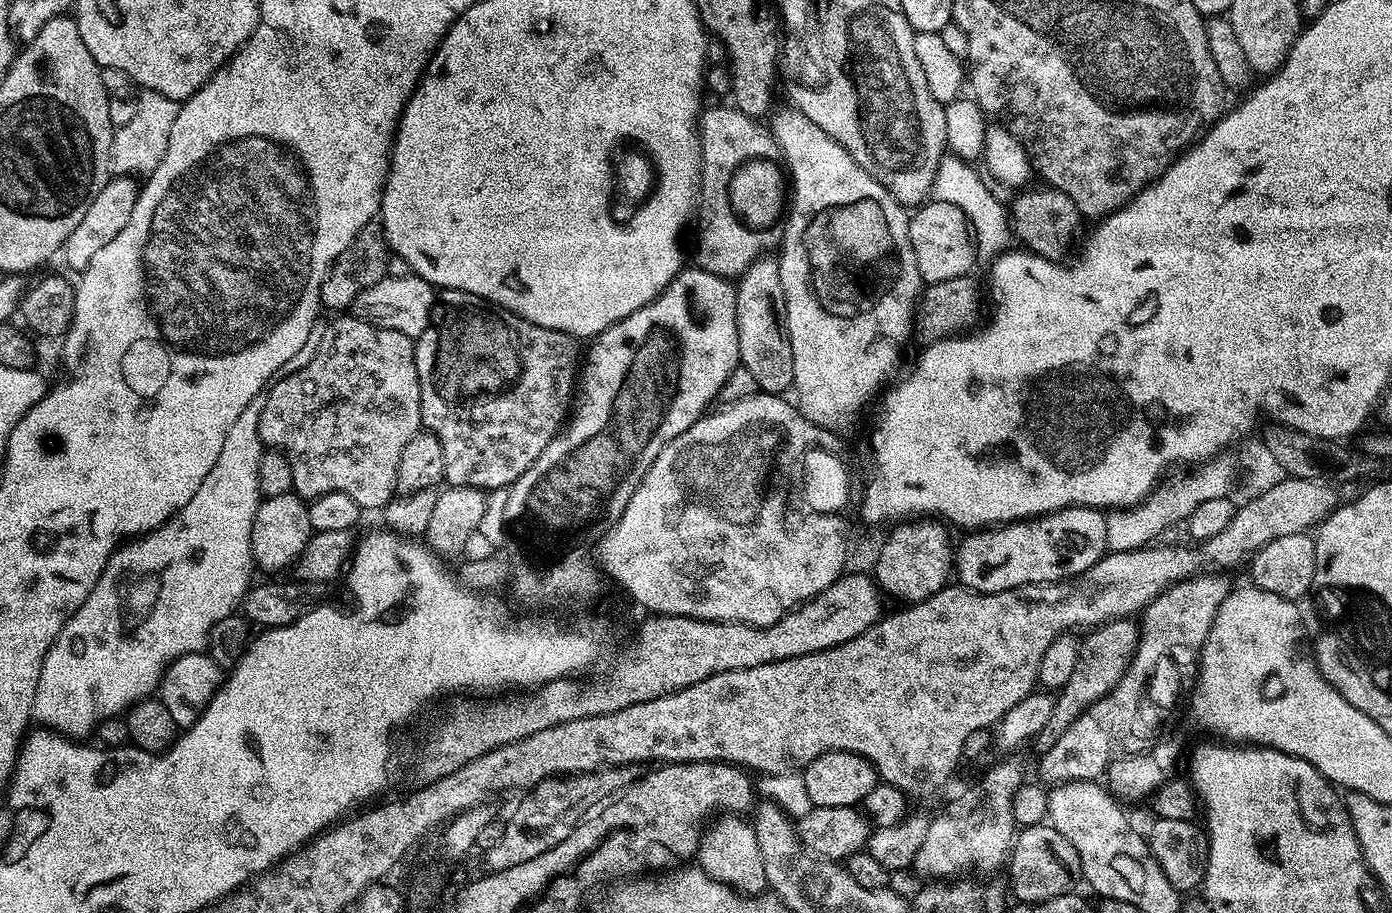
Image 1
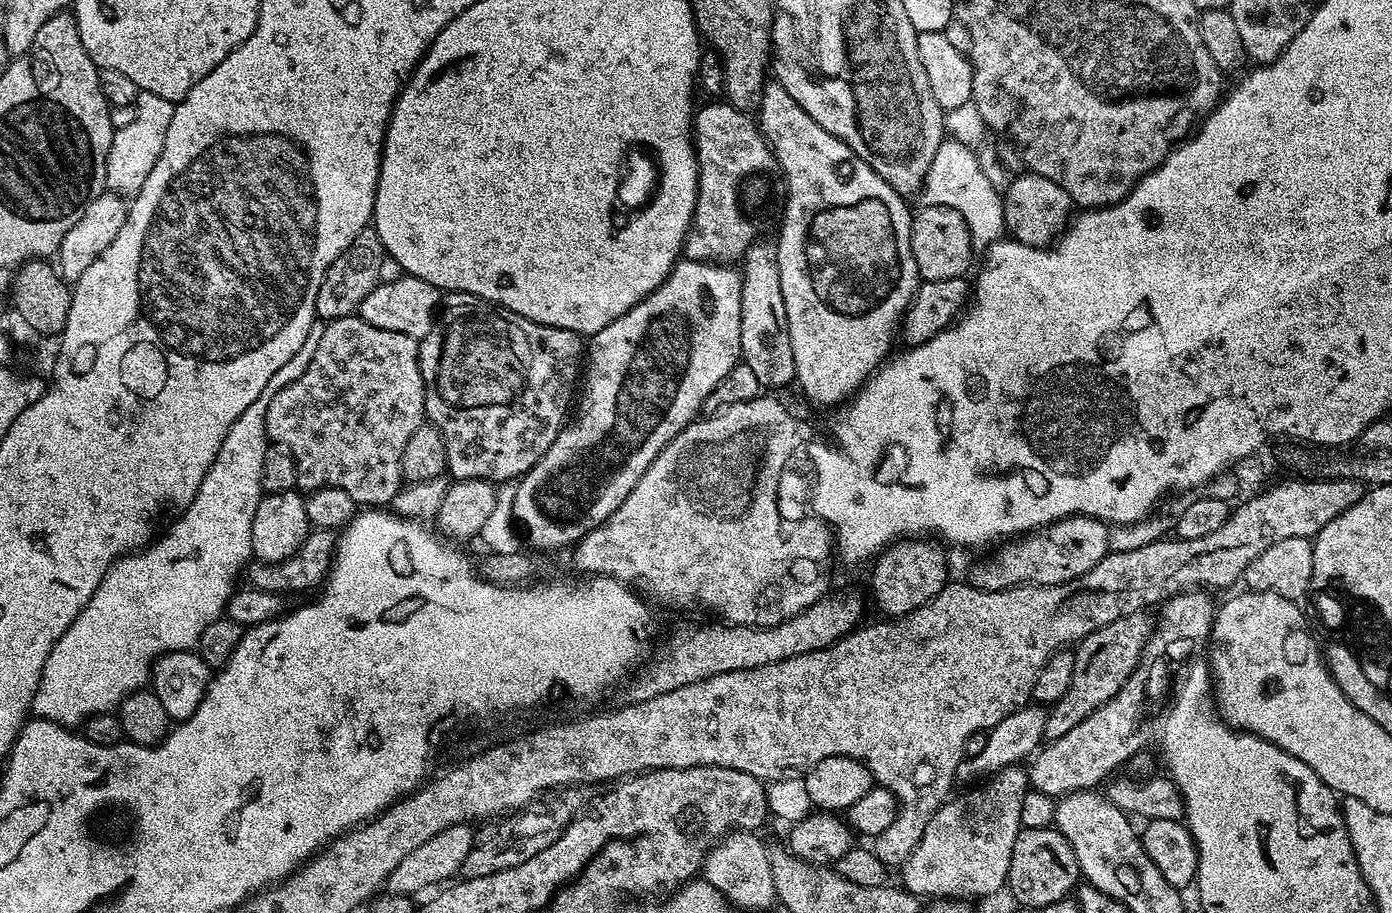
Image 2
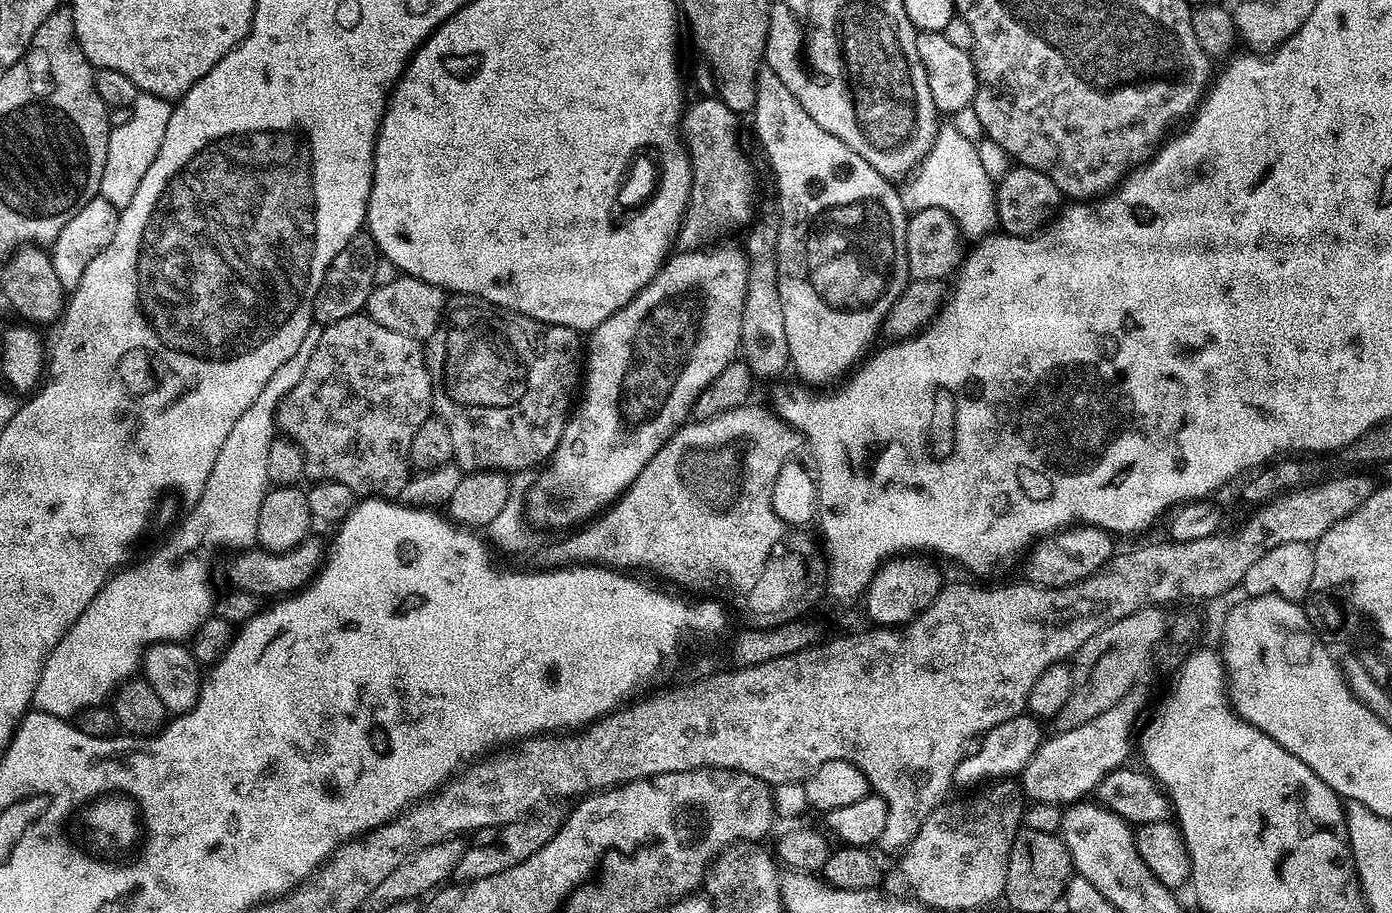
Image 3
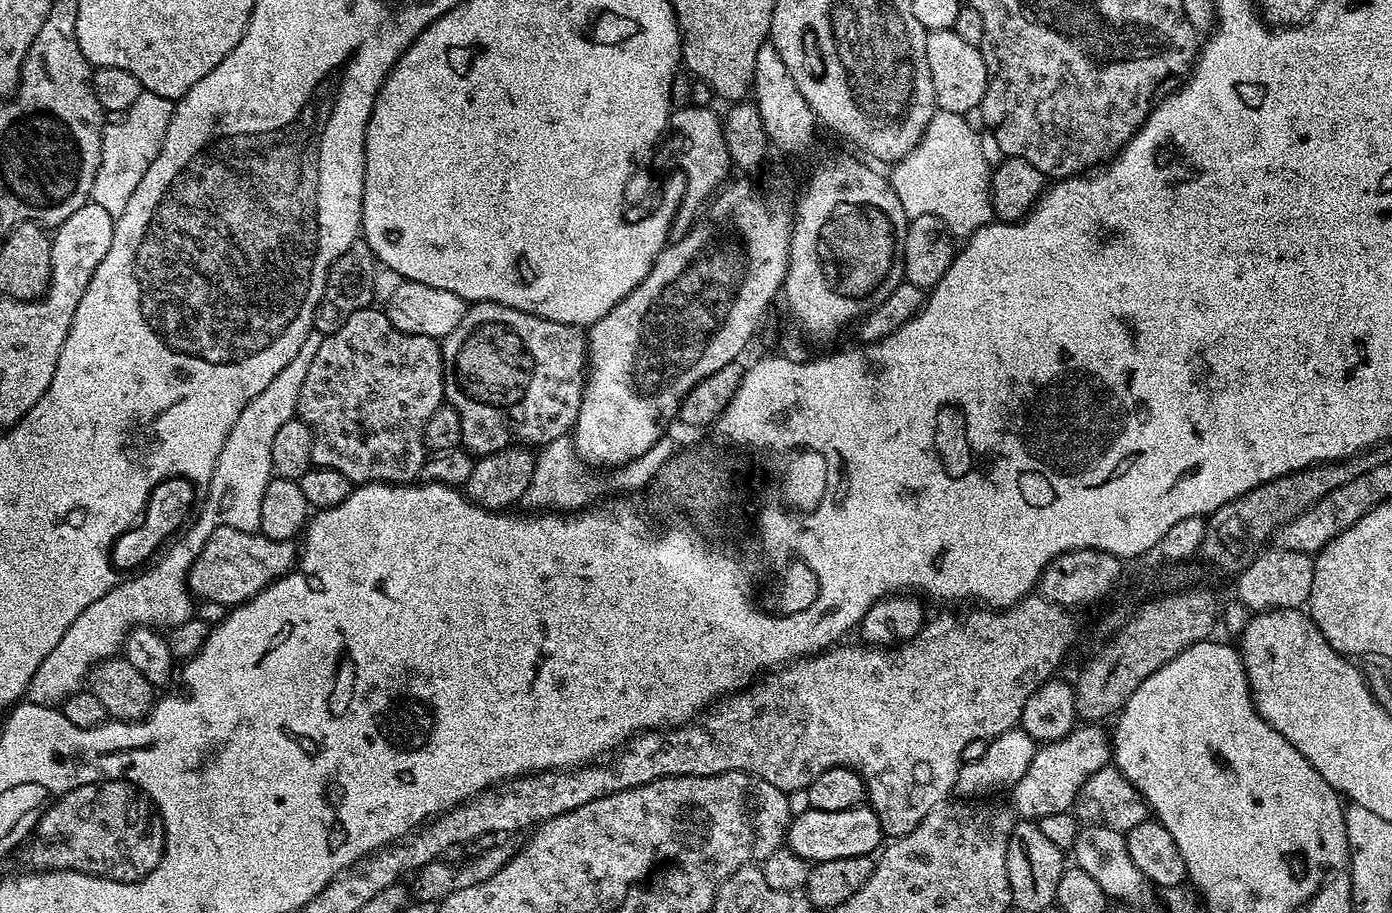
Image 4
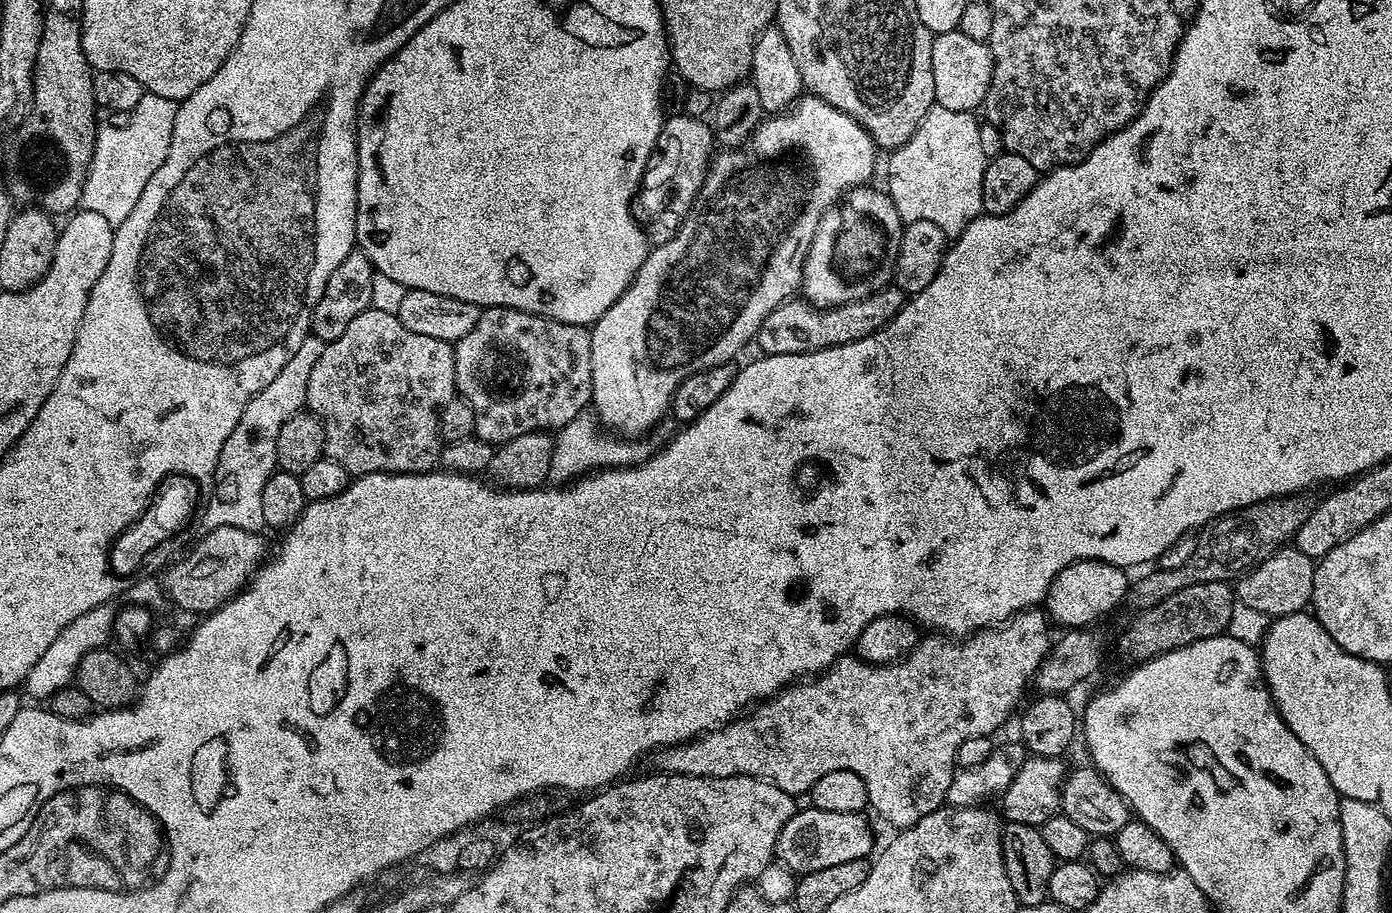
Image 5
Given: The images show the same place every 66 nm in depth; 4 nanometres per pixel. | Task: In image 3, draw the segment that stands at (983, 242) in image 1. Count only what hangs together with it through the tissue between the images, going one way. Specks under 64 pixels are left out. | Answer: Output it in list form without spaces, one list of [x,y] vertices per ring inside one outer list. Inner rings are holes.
[[[948,122],[945,128],[944,125],[937,127],[928,156],[916,165],[898,191],[909,213],[927,208],[946,210],[959,226],[961,237],[968,239],[969,236],[972,242],[983,240],[997,227],[994,182],[982,167],[975,143],[960,134],[955,123]]]

